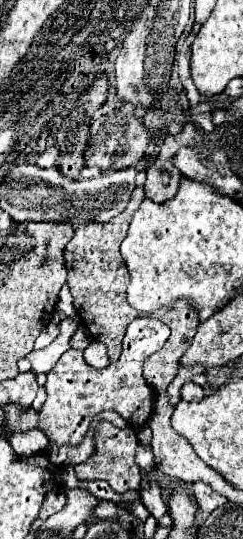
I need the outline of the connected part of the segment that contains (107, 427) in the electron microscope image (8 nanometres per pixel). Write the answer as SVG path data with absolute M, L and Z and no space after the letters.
M100 422L96 428L96 452L82 464L76 464L76 476L80 482L86 480L106 480L114 492L124 494L126 490L132 488L140 488L140 480L142 474L134 462L134 450L136 450L138 438L134 428L124 428L118 430L116 426L112 426L110 422Z

